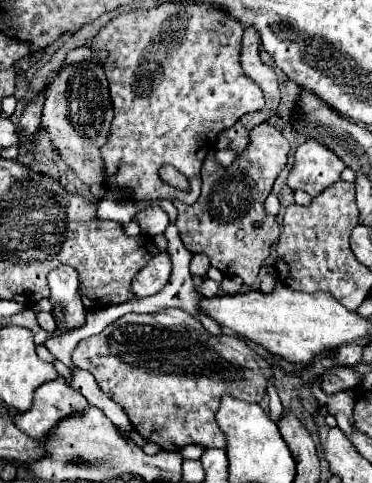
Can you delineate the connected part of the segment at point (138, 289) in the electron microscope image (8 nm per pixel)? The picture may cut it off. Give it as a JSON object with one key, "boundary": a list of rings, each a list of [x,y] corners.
{"boundary":[[[158,235],[158,237],[154,237],[154,243],[158,245],[160,253],[142,271],[138,271],[138,275],[132,279],[132,293],[136,299],[156,295],[170,279],[172,265],[170,265],[170,257],[166,251],[168,241],[164,235]]]}

